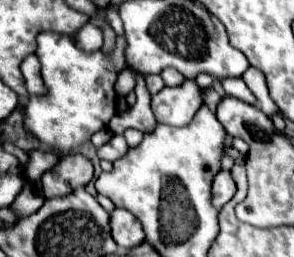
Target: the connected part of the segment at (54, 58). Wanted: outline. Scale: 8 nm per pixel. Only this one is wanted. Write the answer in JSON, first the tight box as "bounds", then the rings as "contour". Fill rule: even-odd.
{"bounds":[23,21,127,153],"contour":[[[121,21],[113,25],[117,31],[117,47],[111,57],[105,57],[101,51],[83,53],[79,51],[67,35],[55,31],[41,31],[37,35],[37,59],[41,63],[41,77],[45,93],[31,95],[23,127],[27,133],[37,137],[49,149],[57,153],[77,151],[95,131],[107,129],[111,117],[115,115],[115,79],[117,73],[127,69],[123,61],[123,29]]]}

